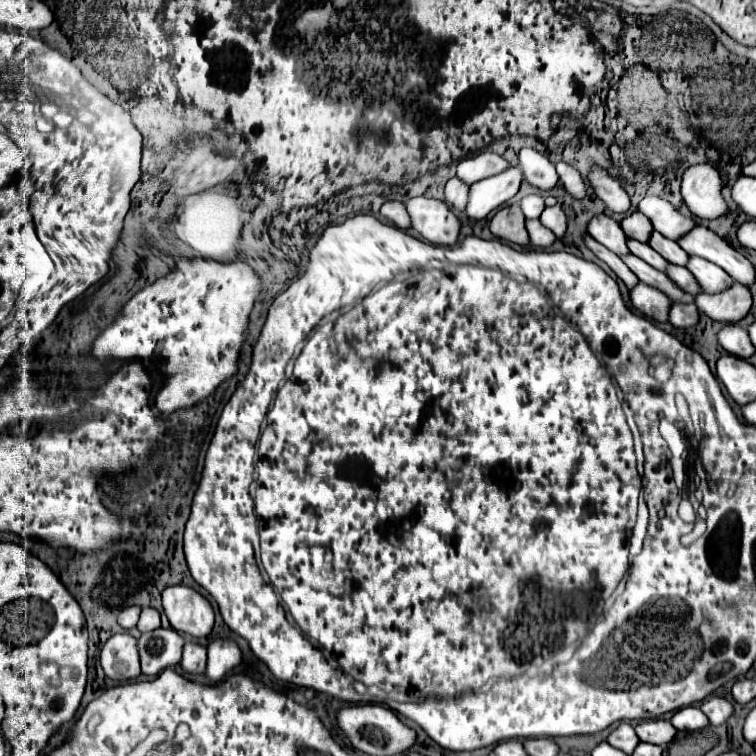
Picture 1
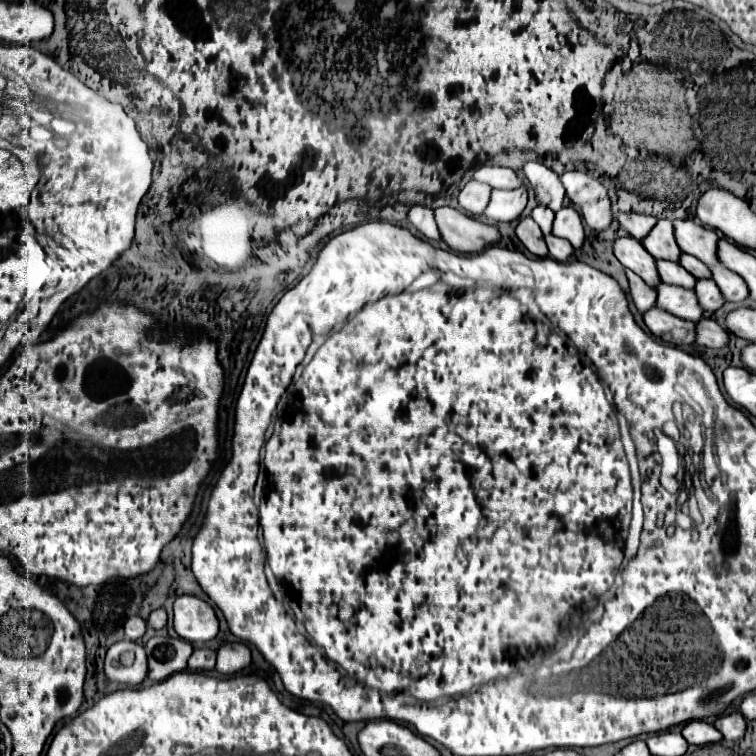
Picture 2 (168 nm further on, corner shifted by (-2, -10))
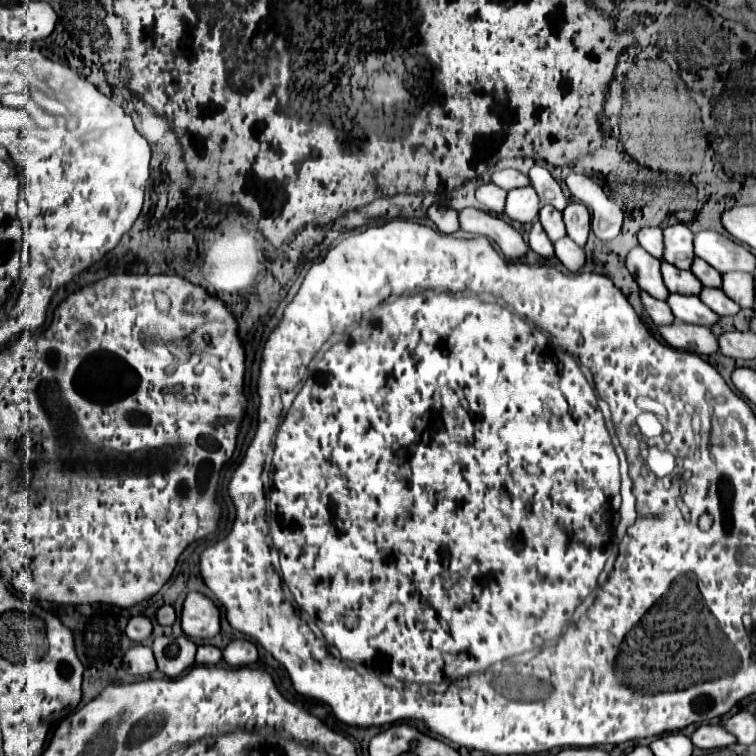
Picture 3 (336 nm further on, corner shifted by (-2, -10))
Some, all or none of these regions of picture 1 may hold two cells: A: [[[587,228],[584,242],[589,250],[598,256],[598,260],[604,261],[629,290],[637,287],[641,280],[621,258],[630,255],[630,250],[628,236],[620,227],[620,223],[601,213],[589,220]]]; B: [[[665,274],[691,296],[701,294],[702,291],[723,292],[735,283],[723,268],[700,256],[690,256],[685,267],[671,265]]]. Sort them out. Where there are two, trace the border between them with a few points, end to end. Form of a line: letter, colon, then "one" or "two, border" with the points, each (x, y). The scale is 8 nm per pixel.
A: two, border (586, 234), (602, 243), (611, 251), (614, 251), (620, 257)
B: two, border (684, 267), (698, 281), (702, 290)

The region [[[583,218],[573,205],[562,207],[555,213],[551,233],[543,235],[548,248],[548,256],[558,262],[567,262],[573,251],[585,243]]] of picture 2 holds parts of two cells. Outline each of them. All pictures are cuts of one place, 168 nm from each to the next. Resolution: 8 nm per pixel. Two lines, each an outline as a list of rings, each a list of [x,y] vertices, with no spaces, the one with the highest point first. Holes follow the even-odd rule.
[[[573,205],[562,207],[555,213],[551,233],[558,238],[568,240],[575,249],[582,247],[585,243],[585,228],[583,218]]]
[[[552,233],[543,235],[544,241],[548,248],[548,256],[558,262],[567,262],[573,257],[575,248],[570,245],[568,240],[553,236]]]

